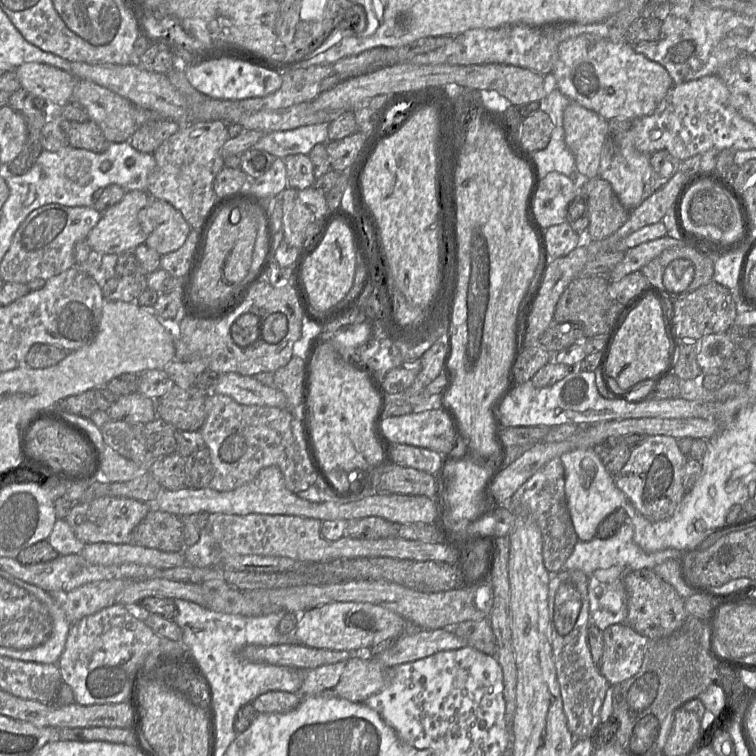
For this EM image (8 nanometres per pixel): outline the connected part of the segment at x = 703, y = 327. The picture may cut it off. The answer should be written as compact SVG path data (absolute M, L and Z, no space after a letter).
M714 281L674 301L675 330L679 340L699 341L709 334L726 333L734 324L738 314L731 292Z

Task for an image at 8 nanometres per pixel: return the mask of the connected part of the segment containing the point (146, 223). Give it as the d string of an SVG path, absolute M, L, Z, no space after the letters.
M154 198L140 211L139 221L148 235L144 243L161 256L178 250L192 230L176 208Z

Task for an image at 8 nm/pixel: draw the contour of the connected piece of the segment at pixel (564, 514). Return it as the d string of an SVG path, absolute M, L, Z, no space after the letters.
M554 458L527 480L506 504L517 517L534 522L542 535L542 555L547 571L553 575L563 569L578 541L565 495L565 472L560 458Z

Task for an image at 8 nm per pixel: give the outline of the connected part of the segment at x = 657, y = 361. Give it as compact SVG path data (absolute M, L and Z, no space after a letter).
M647 295L621 321L612 341L604 370L604 378L615 392L624 393L642 380L664 370L671 350L662 303Z

